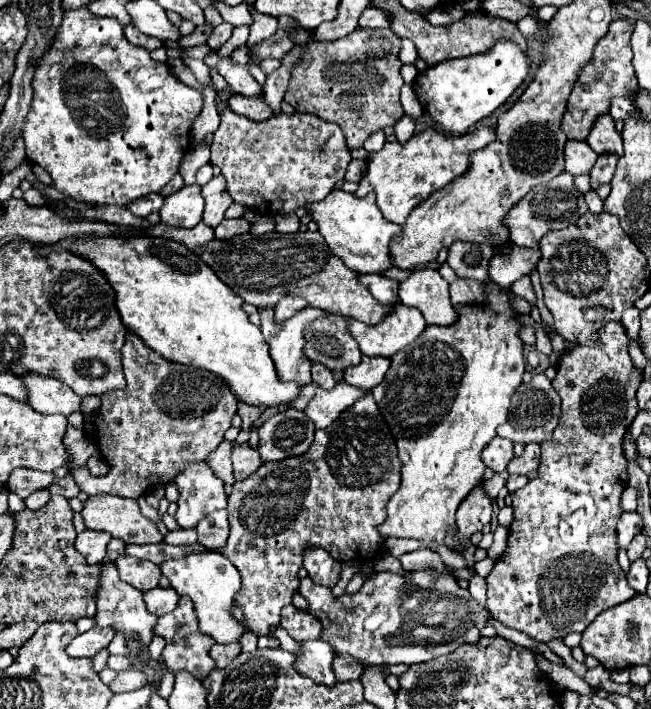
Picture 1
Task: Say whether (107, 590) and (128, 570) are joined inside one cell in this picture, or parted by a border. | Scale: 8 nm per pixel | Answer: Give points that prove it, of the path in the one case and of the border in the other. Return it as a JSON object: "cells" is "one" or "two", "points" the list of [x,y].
{"cells":"two","points":[[115,562],[121,580],[128,582],[129,584],[131,584],[132,587],[135,587],[137,588],[137,590],[141,590],[141,592],[144,593]]}

